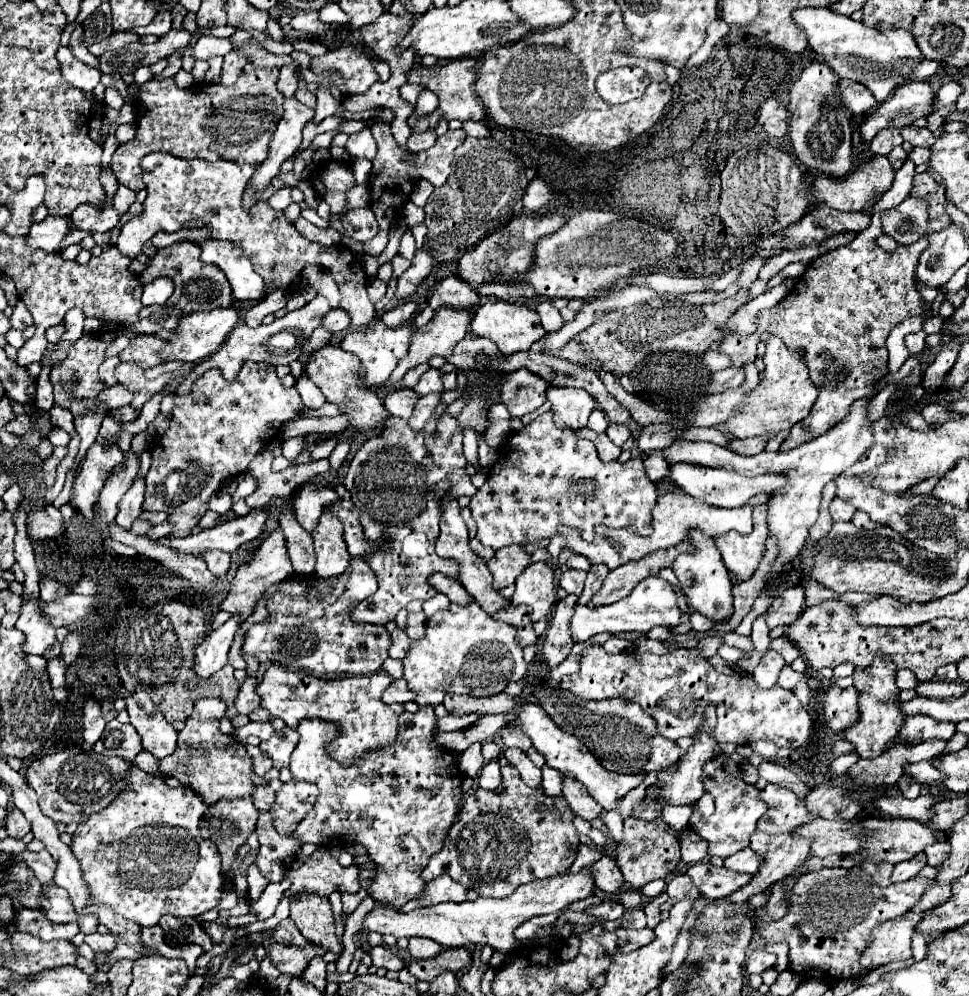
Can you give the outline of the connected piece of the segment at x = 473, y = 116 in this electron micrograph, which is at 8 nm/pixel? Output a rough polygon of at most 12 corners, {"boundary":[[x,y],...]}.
{"boundary":[[475,60],[415,66],[409,82],[439,96],[427,116],[409,116],[414,132],[447,120],[481,120],[475,98]]}

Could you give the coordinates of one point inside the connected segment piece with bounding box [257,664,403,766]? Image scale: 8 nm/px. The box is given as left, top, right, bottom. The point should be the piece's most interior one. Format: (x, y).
(354, 704)

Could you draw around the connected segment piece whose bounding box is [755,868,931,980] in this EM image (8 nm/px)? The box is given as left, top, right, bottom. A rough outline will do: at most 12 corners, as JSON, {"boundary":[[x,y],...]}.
{"boundary":[[861,868],[803,874],[785,918],[801,978],[857,978],[871,930],[911,910],[931,880],[879,888]]}

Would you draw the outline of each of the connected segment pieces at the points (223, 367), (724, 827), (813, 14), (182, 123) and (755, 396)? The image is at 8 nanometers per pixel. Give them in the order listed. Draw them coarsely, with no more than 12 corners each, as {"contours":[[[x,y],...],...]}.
{"contours":[[[317,296],[287,316],[239,324],[223,346],[193,364],[232,382],[241,360],[293,362],[329,312]],[[725,754],[703,766],[717,810],[689,828],[709,856],[749,846],[767,808]],[[815,8],[793,18],[837,76],[879,104],[939,64],[907,30]],[[247,62],[231,86],[141,84],[135,138],[111,170],[143,190],[140,162],[261,164],[283,116],[279,68]],[[767,340],[763,382],[723,424],[751,438],[789,430],[817,398],[805,362]]]}

